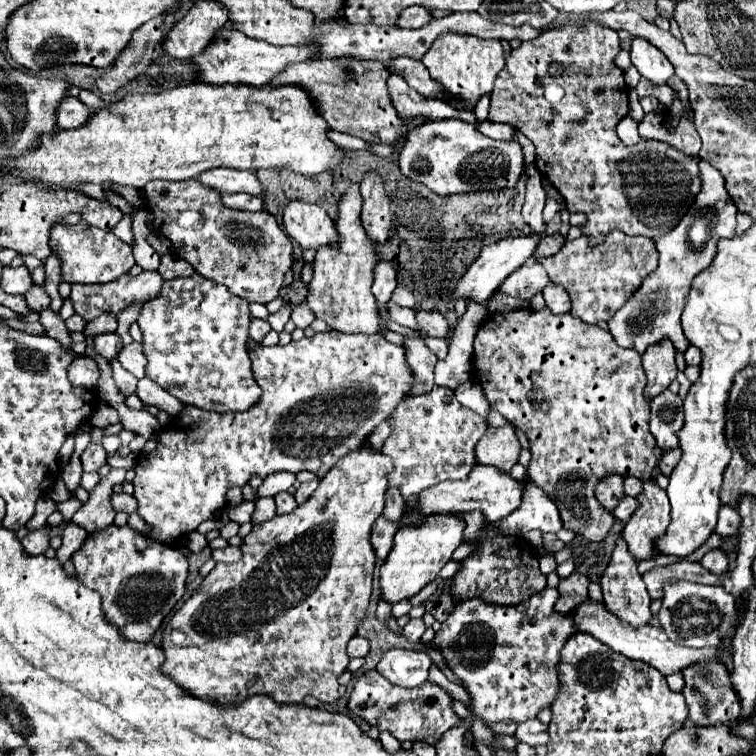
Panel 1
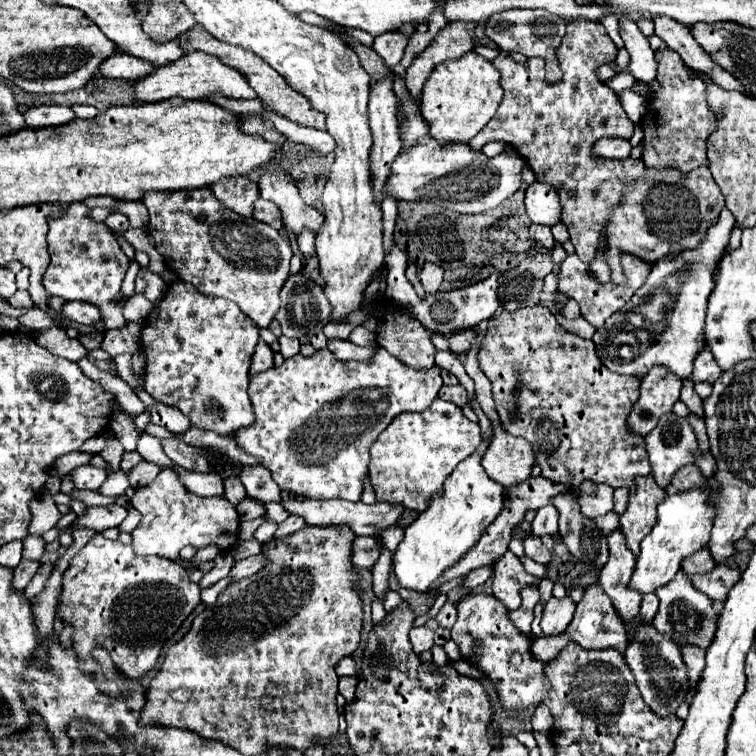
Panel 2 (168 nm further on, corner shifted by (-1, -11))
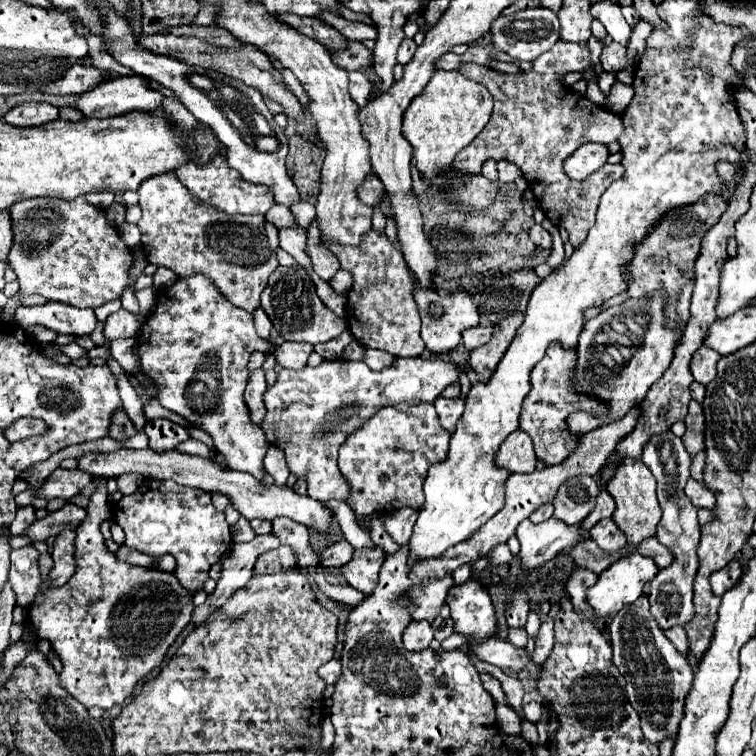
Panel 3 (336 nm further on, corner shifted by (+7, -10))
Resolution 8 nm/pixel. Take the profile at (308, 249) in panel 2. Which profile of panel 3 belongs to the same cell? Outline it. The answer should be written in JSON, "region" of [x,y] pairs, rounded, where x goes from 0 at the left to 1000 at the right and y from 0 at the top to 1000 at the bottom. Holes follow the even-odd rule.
{"region":[[[397,263],[394,269],[389,269],[384,276],[386,276],[389,287],[392,287],[392,298],[397,298],[397,300],[407,300],[415,292],[415,287],[418,287],[415,271],[407,269],[407,266],[402,266],[402,263]]]}

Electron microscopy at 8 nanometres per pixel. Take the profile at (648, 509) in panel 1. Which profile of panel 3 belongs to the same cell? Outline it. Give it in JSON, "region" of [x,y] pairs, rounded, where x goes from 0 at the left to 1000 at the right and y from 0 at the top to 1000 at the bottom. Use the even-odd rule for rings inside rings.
{"region":[[[828,604],[820,612],[820,618],[815,620],[807,639],[802,642],[802,649],[815,663],[815,673],[810,679],[810,687],[825,702],[825,708],[833,718],[847,718],[849,713],[857,713],[865,708],[876,676],[873,676],[873,665],[868,660],[865,628],[860,628],[860,620],[849,612],[849,607]]]}

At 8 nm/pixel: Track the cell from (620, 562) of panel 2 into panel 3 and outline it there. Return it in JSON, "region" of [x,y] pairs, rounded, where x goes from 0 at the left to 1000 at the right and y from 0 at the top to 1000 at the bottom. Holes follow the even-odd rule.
{"region":[[[802,684],[794,687],[783,700],[780,700],[780,710],[799,726],[799,729],[820,729],[820,724],[828,718],[828,710],[823,708],[823,702],[817,700],[817,694]]]}

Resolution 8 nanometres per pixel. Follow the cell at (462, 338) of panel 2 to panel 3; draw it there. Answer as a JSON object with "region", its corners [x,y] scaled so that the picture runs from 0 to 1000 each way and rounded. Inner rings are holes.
{"region":[[[632,430],[632,433],[624,433],[622,438],[614,438],[611,440],[611,454],[616,462],[630,462],[630,459],[638,459],[648,451],[653,440],[653,433],[640,433],[640,430]]]}

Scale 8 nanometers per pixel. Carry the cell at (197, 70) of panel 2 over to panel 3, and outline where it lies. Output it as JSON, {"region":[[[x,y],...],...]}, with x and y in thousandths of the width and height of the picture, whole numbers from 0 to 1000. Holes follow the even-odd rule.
{"region":[[[153,102],[146,110],[130,110],[124,118],[111,120],[103,126],[98,134],[98,144],[103,144],[111,155],[127,155],[127,157],[140,157],[140,155],[153,155],[153,152],[167,152],[172,147],[206,147],[214,139],[217,126],[212,120],[204,120],[193,115],[190,102]]]}

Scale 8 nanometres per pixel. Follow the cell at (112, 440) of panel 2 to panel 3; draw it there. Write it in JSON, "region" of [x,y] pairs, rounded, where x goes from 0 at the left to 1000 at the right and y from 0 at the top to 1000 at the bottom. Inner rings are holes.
{"region":[[[127,634],[127,639],[130,649],[119,657],[119,668],[114,673],[116,681],[111,692],[101,700],[101,758],[87,774],[50,784],[37,803],[37,819],[40,829],[45,829],[48,835],[48,843],[63,845],[71,864],[79,866],[79,906],[116,938],[148,938],[153,933],[161,933],[177,917],[180,903],[185,903],[217,874],[233,843],[251,824],[257,798],[254,787],[243,782],[235,766],[230,766],[230,758],[212,758],[193,750],[161,745],[151,737],[148,729],[140,726],[138,710],[132,705],[132,692],[148,681],[140,665],[143,634]]]}

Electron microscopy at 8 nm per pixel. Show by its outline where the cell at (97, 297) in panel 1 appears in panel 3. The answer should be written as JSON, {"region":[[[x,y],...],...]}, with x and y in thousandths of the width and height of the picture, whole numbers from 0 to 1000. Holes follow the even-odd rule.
{"region":[[[58,401],[45,406],[24,406],[21,427],[34,435],[40,430],[63,433],[79,443],[119,443],[127,433],[127,417],[122,409],[87,406],[87,401]]]}

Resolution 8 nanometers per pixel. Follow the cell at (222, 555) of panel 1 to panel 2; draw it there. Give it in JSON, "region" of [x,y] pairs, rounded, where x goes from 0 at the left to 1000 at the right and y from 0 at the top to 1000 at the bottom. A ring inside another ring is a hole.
{"region":[[[341,733],[341,735],[331,735],[331,738],[325,738],[325,741],[312,743],[312,746],[307,749],[302,765],[307,765],[307,767],[317,767],[317,765],[333,762],[333,759],[344,757],[349,746],[352,746],[352,743],[349,743],[349,735],[347,735],[347,733]]]}

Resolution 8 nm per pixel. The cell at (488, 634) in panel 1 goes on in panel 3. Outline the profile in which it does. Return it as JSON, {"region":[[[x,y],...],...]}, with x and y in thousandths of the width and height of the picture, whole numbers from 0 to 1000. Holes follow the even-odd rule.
{"region":[[[632,766],[601,774],[593,782],[590,798],[601,821],[601,835],[614,837],[619,851],[643,848],[656,835],[656,811],[646,779]]]}

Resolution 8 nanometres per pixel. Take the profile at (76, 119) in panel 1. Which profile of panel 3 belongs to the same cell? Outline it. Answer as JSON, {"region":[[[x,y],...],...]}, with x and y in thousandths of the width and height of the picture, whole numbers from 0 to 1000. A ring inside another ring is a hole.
{"region":[[[29,136],[5,152],[5,160],[21,168],[48,168],[77,157],[77,144],[63,136]]]}

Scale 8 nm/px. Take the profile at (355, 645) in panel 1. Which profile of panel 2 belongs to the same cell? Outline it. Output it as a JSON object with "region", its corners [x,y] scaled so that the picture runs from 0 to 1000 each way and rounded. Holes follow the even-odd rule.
{"region":[[[466,868],[452,870],[444,878],[444,889],[447,889],[447,894],[471,894],[471,876],[468,876],[468,870]]]}

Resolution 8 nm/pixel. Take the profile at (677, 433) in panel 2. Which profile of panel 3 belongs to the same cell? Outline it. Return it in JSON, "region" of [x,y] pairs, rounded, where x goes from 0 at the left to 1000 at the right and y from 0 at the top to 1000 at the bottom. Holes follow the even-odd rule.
{"region":[[[881,573],[870,575],[870,581],[860,581],[860,589],[854,589],[854,597],[849,599],[849,610],[868,631],[868,655],[876,671],[876,687],[868,700],[868,713],[876,721],[881,721],[892,734],[892,742],[881,753],[873,753],[860,774],[857,790],[862,800],[862,813],[876,832],[892,827],[907,827],[910,819],[915,819],[918,813],[915,771],[923,755],[921,724],[926,718],[926,694],[921,684],[923,673],[905,655],[905,642],[913,634],[913,604],[907,602],[902,581],[892,578],[889,573]]]}

